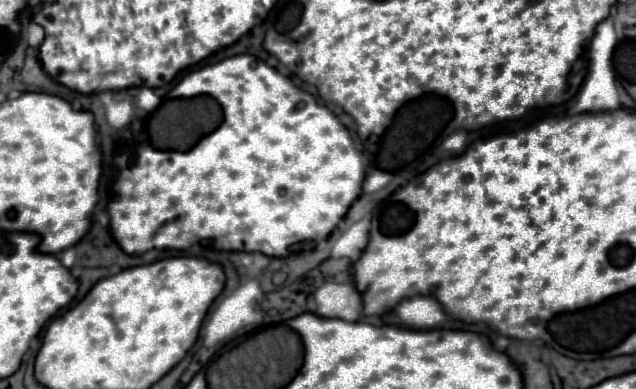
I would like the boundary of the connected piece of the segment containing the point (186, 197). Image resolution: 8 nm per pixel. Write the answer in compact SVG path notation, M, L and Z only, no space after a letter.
M243 53L243 55L223 59L215 65L205 65L201 69L187 73L179 81L179 85L167 93L167 97L169 99L163 101L148 120L147 131L151 137L149 139L151 147L139 147L137 159L133 165L127 165L125 161L121 163L121 157L115 159L121 171L113 185L113 193L119 199L109 203L109 217L111 217L113 237L123 247L125 253L141 255L149 249L189 249L197 241L211 239L215 247L225 249L225 251L249 251L249 253L259 251L269 257L287 257L293 253L297 245L303 247L305 241L317 243L317 241L327 239L329 233L337 227L337 223L347 215L353 201L359 199L363 191L363 177L369 167L369 161L365 159L363 151L357 147L349 129L339 121L339 117L329 107L319 105L311 93L299 89L289 77L269 67L265 61Z

